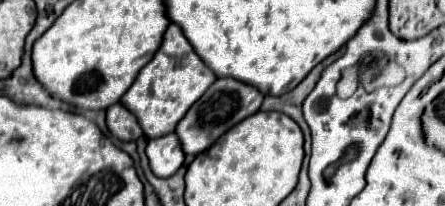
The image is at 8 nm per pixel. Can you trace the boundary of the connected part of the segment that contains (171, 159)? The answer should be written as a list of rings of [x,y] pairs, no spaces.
[[[175,132],[165,134],[163,138],[149,140],[145,152],[147,152],[153,174],[159,178],[169,178],[171,174],[175,174],[175,170],[179,170],[185,160],[181,142]]]

